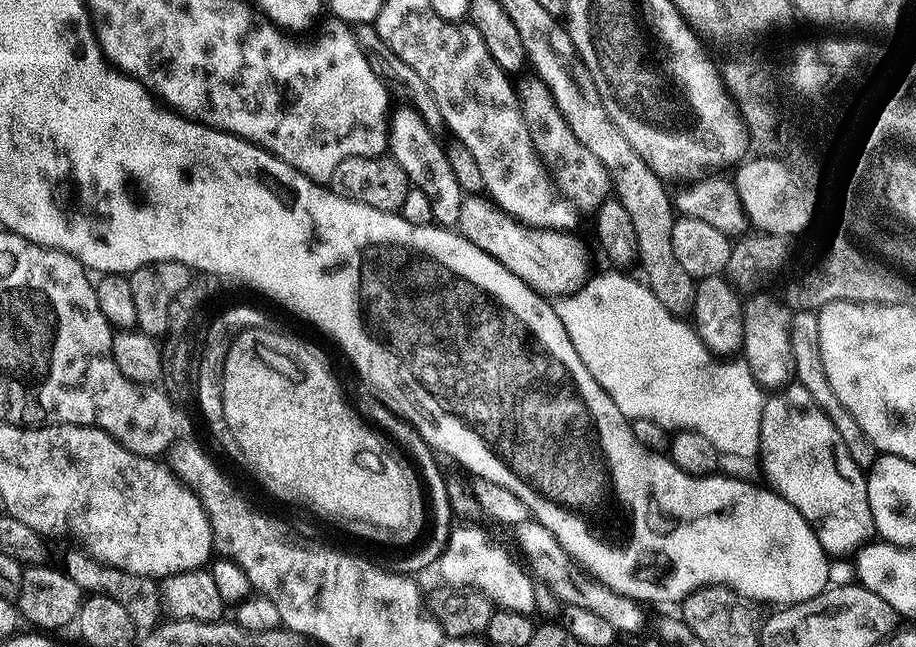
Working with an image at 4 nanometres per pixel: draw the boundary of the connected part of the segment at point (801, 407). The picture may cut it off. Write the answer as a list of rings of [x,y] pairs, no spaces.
[[[792,382],[789,388],[767,397],[762,410],[760,423],[760,451],[758,460],[764,463],[764,472],[768,475],[767,483],[780,493],[782,499],[790,502],[802,518],[812,525],[818,542],[822,542],[829,557],[844,556],[863,548],[877,535],[874,518],[871,516],[870,499],[867,498],[867,475],[865,469],[856,465],[850,458],[850,450],[838,438],[838,430],[834,430],[834,422],[826,418],[826,414],[810,398],[810,390],[806,390],[799,382]]]

